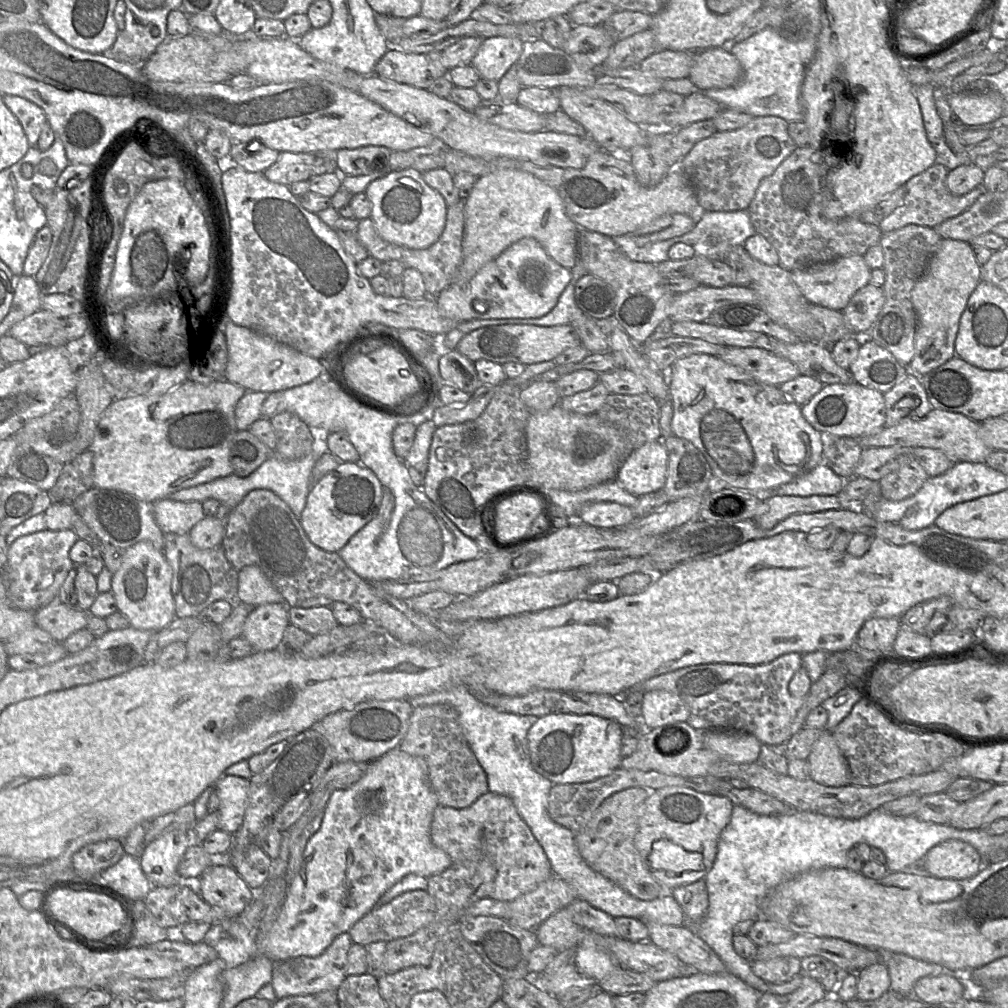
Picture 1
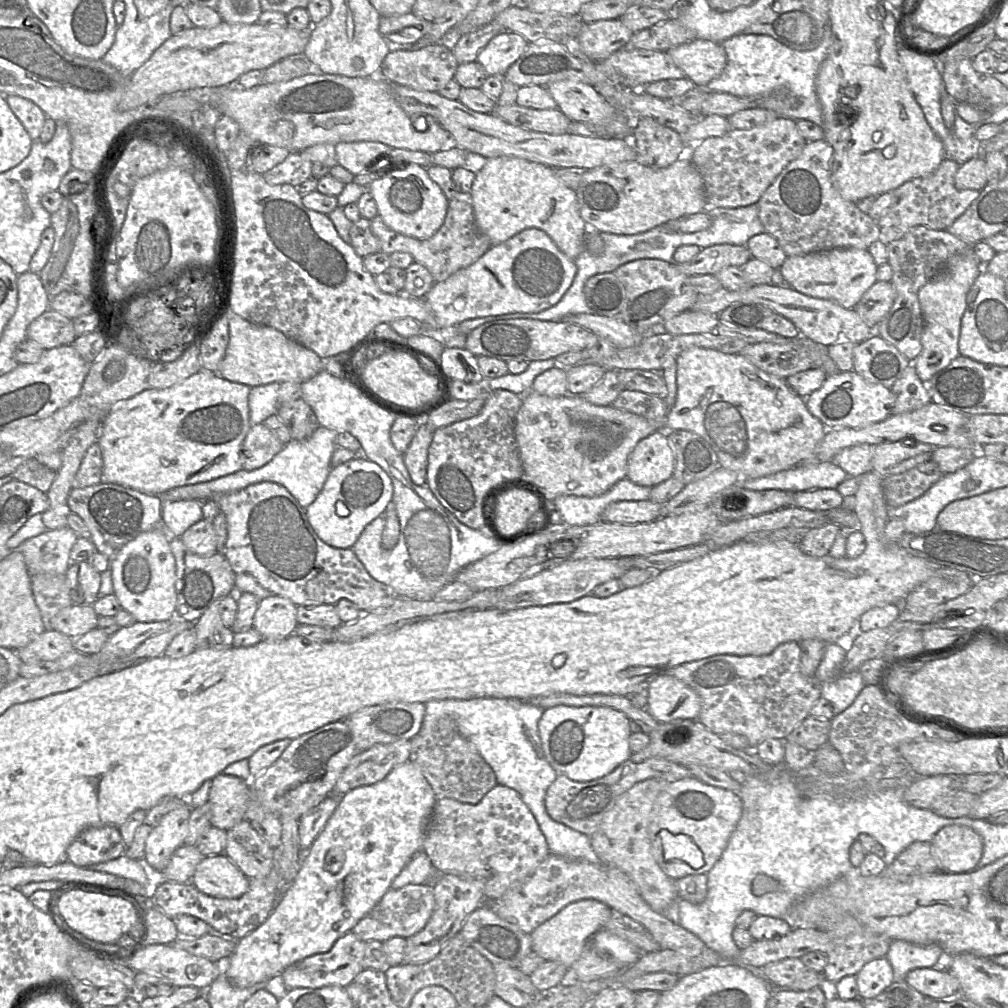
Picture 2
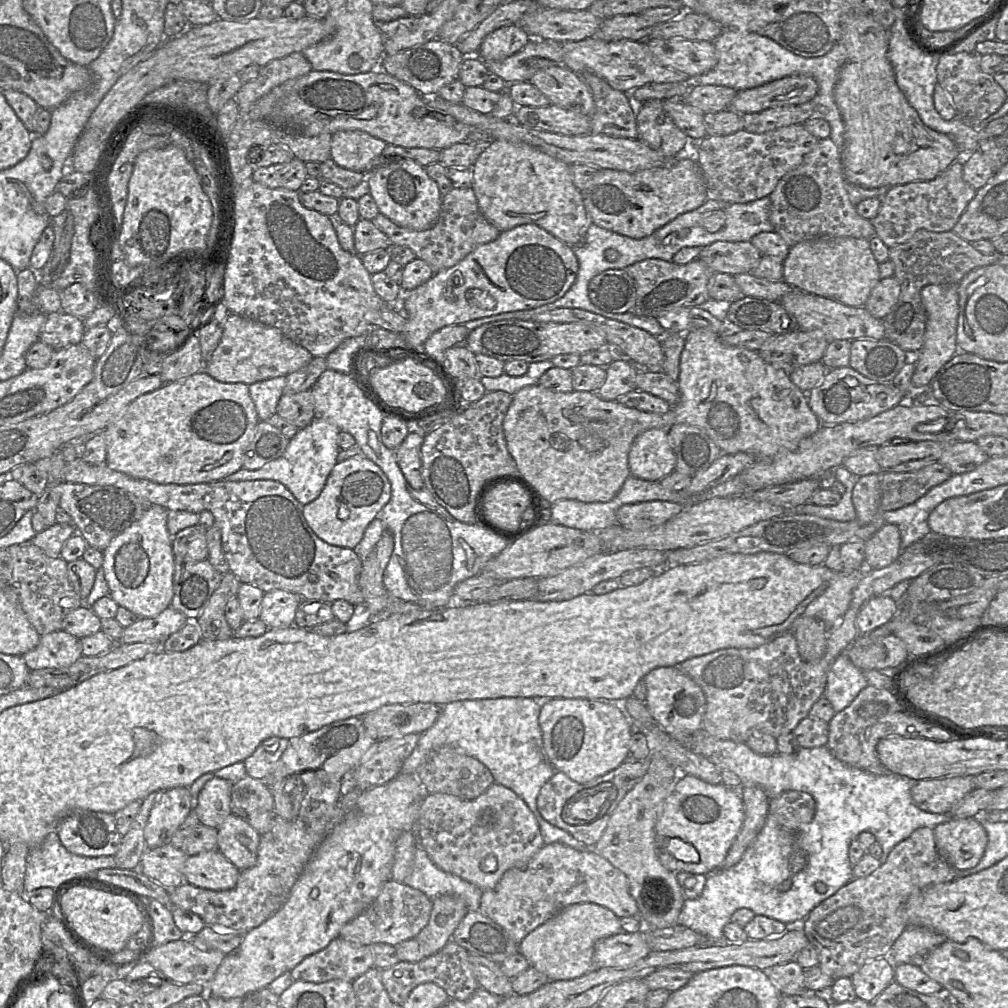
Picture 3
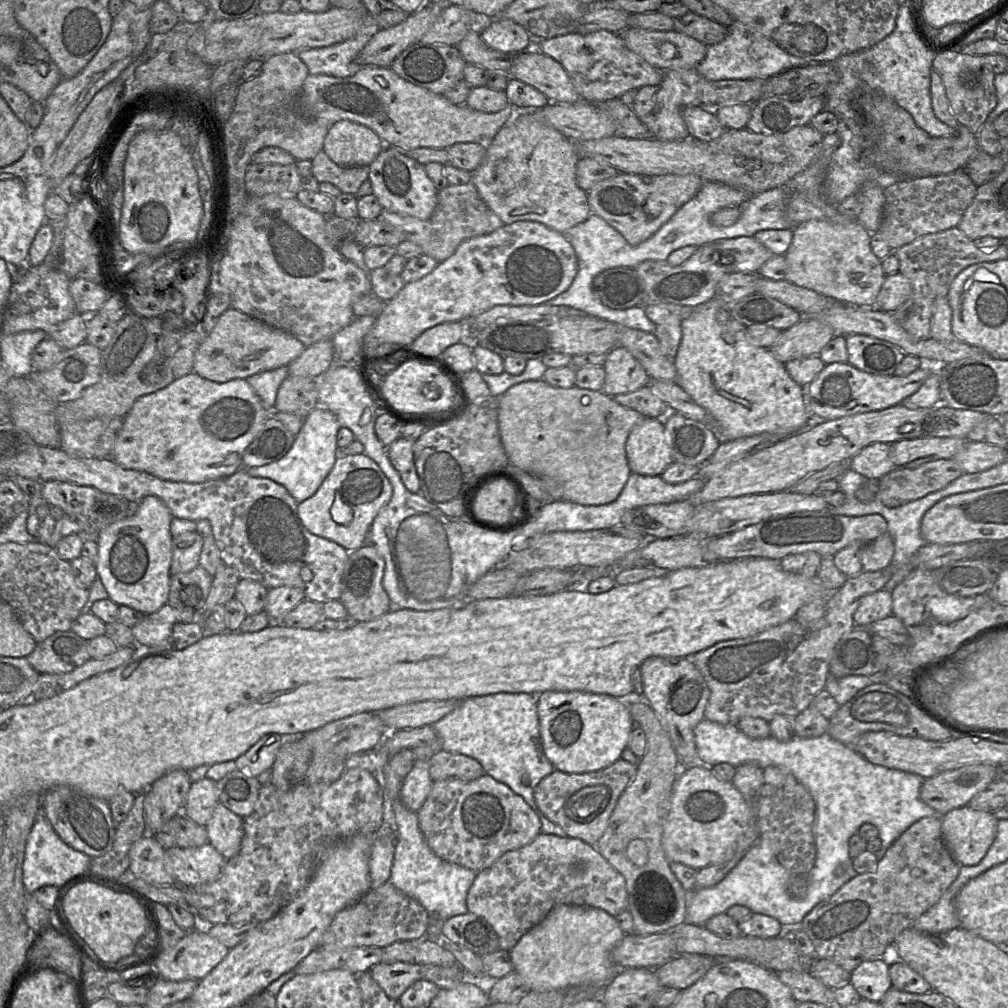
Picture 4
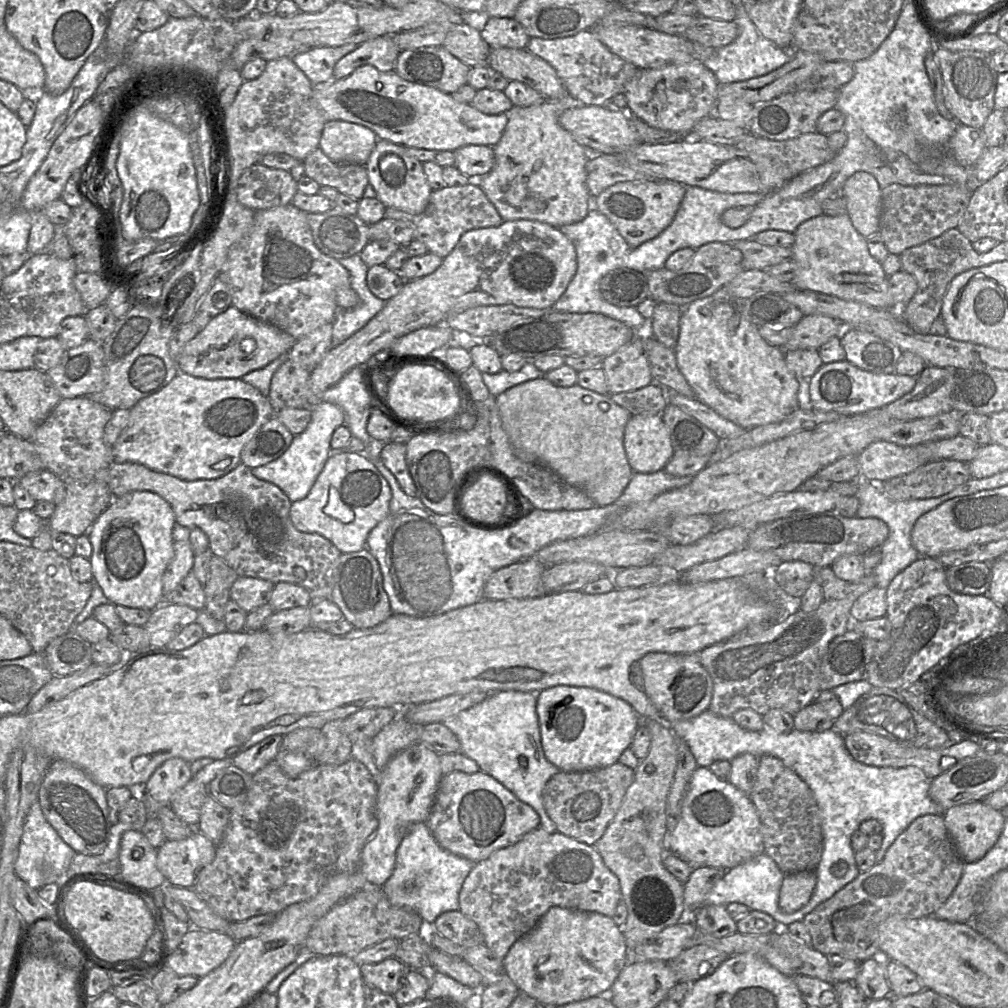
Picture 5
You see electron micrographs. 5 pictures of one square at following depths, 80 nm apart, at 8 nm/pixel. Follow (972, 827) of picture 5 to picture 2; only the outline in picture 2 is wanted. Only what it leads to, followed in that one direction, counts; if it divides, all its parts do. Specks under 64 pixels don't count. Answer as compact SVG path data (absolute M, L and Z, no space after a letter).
M965 825L941 828L931 840L940 872L961 874L973 871L983 853L981 836Z

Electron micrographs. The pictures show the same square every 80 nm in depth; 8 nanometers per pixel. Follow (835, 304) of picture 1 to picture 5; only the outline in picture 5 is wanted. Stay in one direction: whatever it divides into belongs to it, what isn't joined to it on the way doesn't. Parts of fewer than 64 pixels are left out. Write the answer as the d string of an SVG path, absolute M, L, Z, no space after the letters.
M821 214L806 220L795 231L795 242L791 247L792 260L797 265L792 282L801 290L812 290L846 301L859 302L876 309L894 309L889 291L888 276L881 263L875 260L867 248L867 239L853 227L848 214L828 216Z

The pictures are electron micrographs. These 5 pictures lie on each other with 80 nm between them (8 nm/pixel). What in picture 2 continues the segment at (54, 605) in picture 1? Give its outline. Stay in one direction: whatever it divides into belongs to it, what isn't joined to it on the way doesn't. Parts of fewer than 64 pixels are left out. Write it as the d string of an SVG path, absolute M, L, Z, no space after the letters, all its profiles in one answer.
M73 604L52 618L51 628L74 639L96 628L98 617L92 605Z

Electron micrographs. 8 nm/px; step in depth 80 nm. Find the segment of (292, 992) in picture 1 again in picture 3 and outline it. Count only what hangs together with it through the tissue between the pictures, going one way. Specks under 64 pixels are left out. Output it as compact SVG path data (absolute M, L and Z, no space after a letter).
M336 937L324 949L304 958L290 975L293 981L352 982L373 967L374 958L369 945L355 945Z

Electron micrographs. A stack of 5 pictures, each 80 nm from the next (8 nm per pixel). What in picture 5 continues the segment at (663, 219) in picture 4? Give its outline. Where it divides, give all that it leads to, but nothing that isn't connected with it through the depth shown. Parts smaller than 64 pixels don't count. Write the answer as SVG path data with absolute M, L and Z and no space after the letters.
M634 180L617 183L593 198L592 207L604 214L631 248L651 240L673 221L686 186L672 180Z

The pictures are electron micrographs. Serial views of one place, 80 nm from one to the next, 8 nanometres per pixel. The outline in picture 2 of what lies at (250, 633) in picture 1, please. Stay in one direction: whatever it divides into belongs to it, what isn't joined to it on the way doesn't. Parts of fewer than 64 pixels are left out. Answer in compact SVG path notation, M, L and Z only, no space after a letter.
M270 594L260 600L252 627L263 639L281 640L293 634L298 625L296 610L290 599Z

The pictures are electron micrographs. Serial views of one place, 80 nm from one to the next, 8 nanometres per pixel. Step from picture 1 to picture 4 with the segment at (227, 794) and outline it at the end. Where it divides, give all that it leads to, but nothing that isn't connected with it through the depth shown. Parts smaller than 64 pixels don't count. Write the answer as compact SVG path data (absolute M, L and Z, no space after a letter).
M203 778L191 784L182 813L190 820L206 827L218 803L216 782Z

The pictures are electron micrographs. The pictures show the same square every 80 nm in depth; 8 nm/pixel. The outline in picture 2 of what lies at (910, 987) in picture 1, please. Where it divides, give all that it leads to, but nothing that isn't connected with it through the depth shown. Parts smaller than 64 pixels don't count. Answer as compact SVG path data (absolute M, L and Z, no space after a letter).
M893 940L885 955L889 961L894 981L904 981L907 973L916 968L946 969L947 954L937 944L917 945L904 940Z

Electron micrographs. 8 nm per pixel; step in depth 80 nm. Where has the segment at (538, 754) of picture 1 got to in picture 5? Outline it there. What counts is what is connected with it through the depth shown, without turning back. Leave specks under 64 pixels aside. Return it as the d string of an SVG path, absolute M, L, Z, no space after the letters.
M554 686L537 696L541 744L548 761L565 772L608 767L629 748L641 718L626 701L588 687Z

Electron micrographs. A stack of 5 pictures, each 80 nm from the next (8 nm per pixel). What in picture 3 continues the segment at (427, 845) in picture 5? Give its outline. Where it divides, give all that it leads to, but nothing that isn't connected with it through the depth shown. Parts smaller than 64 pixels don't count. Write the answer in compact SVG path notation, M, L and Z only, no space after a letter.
M420 846L416 847L412 869L404 878L403 884L422 891L430 899L455 895L465 901L469 911L480 908L483 890L437 867Z

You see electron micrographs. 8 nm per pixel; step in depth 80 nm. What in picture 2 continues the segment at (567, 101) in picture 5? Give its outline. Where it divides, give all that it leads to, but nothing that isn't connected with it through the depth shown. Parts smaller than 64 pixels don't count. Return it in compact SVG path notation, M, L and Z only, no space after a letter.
M511 156L476 158L475 161L480 159L482 162L472 163L475 179L471 196L476 224L488 236L491 244L503 243L525 229L536 228L544 231L568 258L575 260L585 249L588 231L587 224L580 215L575 191L557 178L552 167L544 164Z

